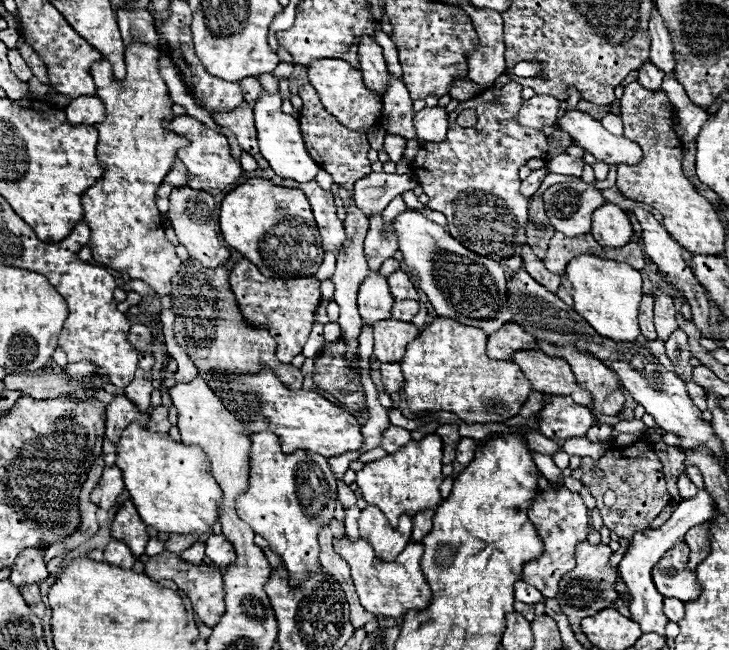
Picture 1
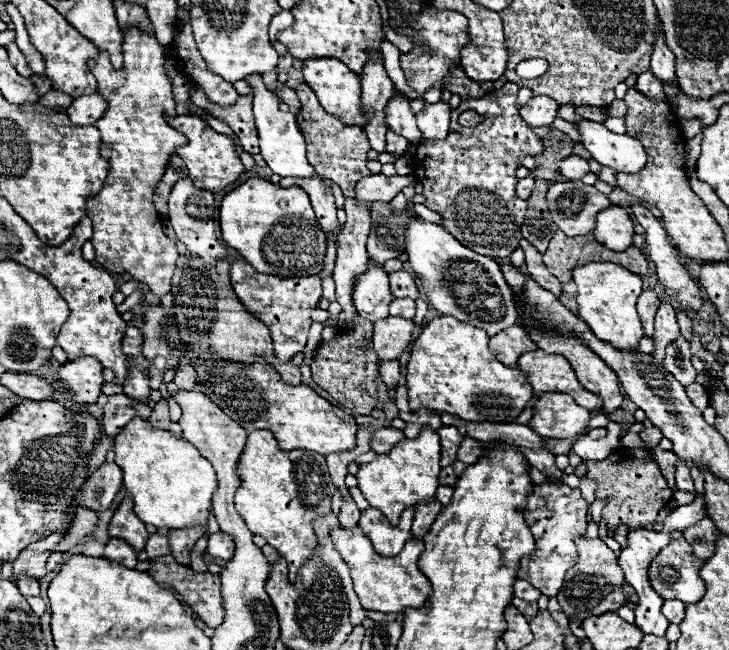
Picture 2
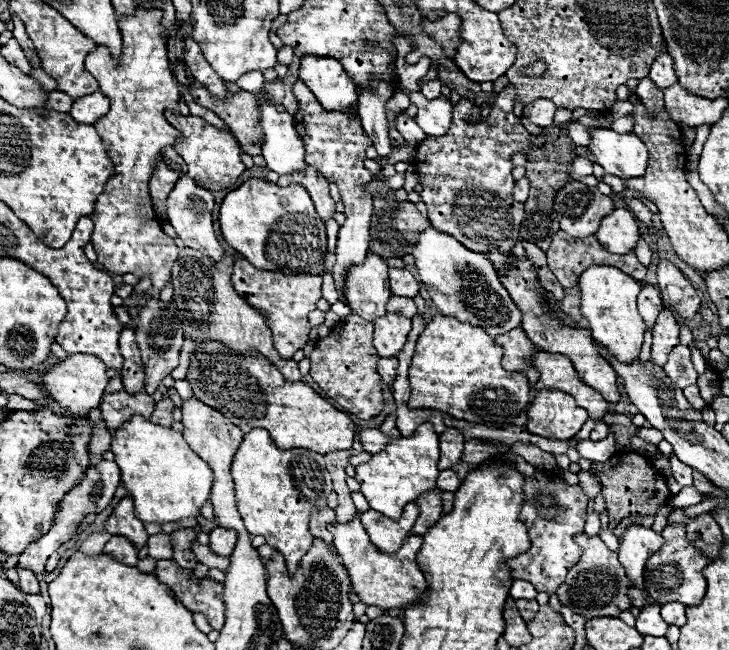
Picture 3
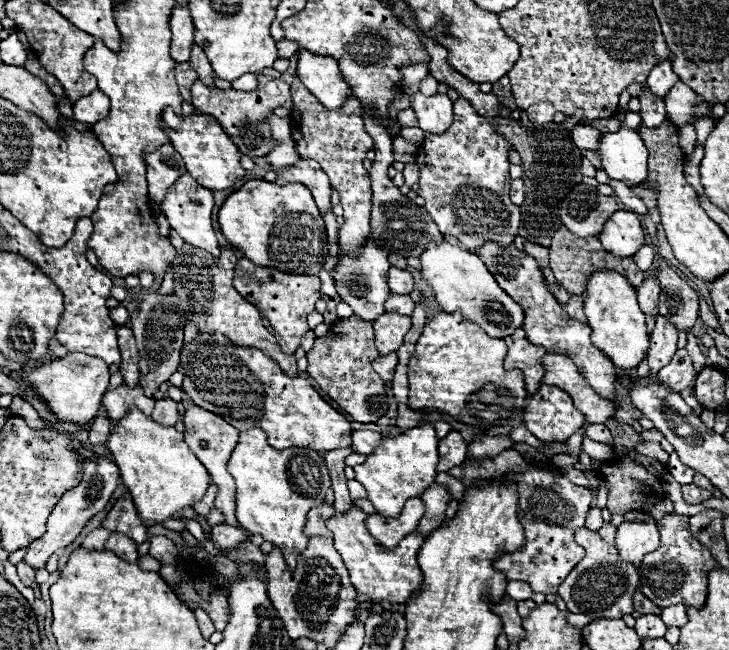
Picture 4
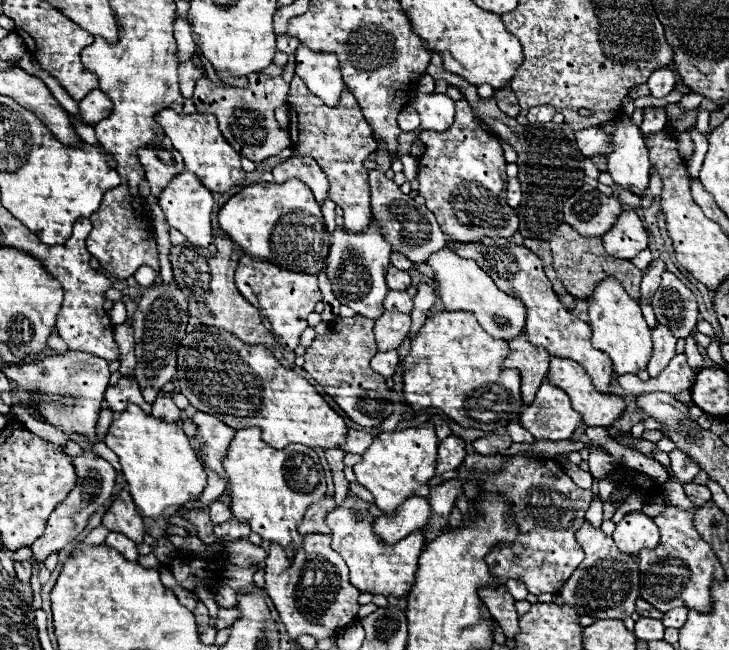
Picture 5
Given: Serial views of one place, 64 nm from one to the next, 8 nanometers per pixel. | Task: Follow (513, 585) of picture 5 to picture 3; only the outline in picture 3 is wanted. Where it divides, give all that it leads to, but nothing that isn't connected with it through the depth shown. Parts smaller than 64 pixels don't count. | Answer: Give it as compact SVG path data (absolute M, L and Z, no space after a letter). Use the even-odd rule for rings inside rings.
M514 582L514 584L512 584L512 590L510 590L510 596L512 596L514 600L518 600L518 598L534 600L536 594L538 594L538 592L532 590L532 586L530 586L528 582Z

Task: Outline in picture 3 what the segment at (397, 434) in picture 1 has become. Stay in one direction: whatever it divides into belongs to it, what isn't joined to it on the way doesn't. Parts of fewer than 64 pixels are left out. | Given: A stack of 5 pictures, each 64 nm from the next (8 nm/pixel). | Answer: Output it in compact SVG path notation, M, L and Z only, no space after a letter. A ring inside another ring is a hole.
M368 428L360 432L360 440L364 444L364 450L370 454L378 454L380 450L384 450L388 446L388 442L392 440L390 436L386 436L384 432L380 432L378 428Z

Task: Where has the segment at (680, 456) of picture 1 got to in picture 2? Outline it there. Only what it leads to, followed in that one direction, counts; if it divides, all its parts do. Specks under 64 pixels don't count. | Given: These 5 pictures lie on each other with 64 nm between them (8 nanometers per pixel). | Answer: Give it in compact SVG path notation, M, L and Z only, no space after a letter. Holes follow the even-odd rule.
M656 446L654 450L652 450L652 456L656 458L656 462L658 462L658 466L660 466L660 470L662 470L662 474L664 474L664 478L666 478L666 482L668 482L668 486L672 488L672 492L676 492L676 484L674 484L674 472L676 472L676 462L680 460L672 450L662 450L660 446Z

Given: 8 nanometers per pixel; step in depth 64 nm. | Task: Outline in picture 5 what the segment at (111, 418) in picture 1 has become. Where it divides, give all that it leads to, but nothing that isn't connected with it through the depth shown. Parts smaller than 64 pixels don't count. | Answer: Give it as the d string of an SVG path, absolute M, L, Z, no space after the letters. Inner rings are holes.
M122 378L116 386L108 386L106 390L106 404L108 408L114 412L114 414L120 414L128 404L136 404L140 406L144 412L150 414L152 410L152 404L144 402L142 398L142 392L136 384L136 380L128 380L128 378Z

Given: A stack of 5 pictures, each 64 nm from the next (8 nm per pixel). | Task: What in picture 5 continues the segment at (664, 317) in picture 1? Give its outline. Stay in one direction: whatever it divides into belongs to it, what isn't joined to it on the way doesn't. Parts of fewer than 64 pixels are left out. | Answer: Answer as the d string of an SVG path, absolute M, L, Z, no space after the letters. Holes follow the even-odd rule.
M658 324L652 330L652 342L654 342L654 350L648 362L648 372L650 372L650 378L656 378L676 356L676 338L670 328Z

